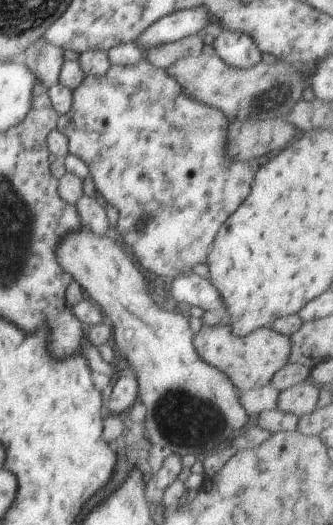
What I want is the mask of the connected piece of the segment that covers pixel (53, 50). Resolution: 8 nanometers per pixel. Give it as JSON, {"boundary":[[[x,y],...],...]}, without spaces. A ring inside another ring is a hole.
{"boundary":[[[42,36],[28,47],[22,57],[25,65],[40,79],[46,88],[59,83],[59,75],[64,63],[64,49],[48,43]]]}

